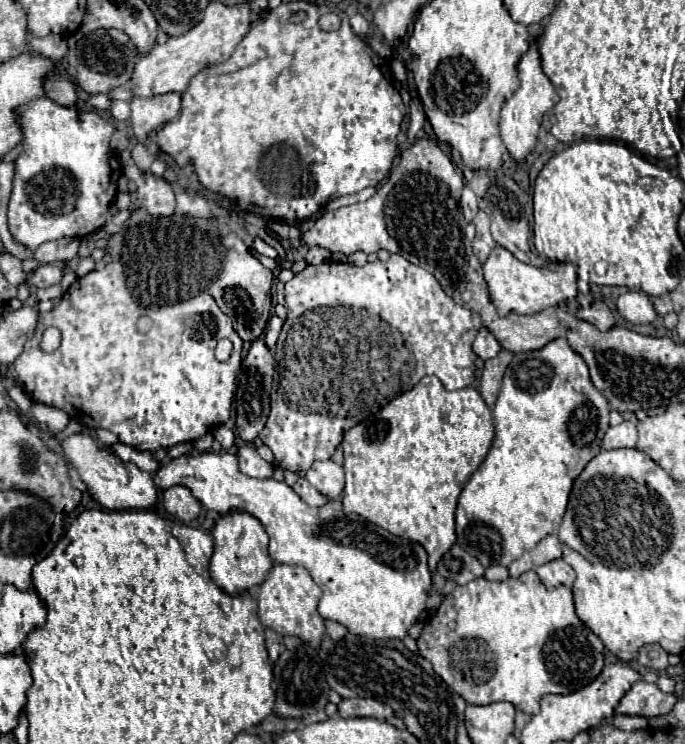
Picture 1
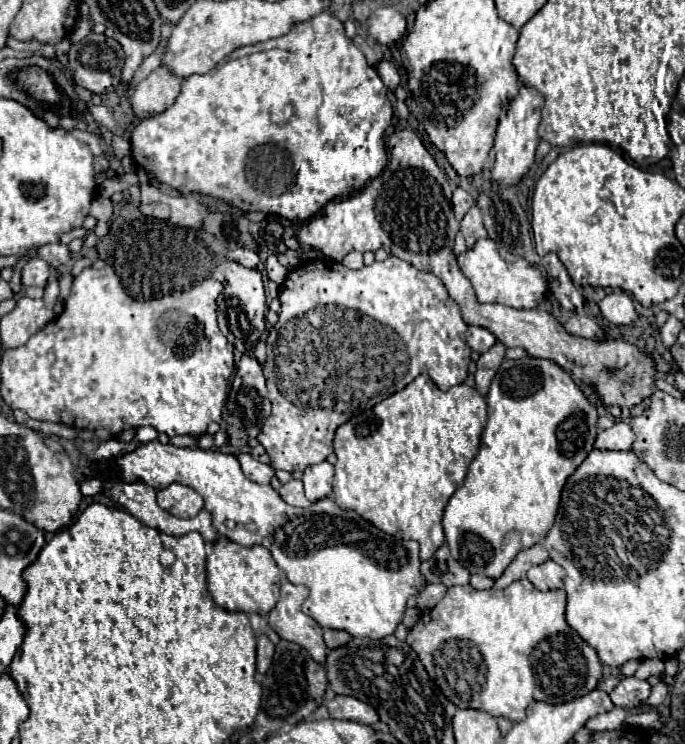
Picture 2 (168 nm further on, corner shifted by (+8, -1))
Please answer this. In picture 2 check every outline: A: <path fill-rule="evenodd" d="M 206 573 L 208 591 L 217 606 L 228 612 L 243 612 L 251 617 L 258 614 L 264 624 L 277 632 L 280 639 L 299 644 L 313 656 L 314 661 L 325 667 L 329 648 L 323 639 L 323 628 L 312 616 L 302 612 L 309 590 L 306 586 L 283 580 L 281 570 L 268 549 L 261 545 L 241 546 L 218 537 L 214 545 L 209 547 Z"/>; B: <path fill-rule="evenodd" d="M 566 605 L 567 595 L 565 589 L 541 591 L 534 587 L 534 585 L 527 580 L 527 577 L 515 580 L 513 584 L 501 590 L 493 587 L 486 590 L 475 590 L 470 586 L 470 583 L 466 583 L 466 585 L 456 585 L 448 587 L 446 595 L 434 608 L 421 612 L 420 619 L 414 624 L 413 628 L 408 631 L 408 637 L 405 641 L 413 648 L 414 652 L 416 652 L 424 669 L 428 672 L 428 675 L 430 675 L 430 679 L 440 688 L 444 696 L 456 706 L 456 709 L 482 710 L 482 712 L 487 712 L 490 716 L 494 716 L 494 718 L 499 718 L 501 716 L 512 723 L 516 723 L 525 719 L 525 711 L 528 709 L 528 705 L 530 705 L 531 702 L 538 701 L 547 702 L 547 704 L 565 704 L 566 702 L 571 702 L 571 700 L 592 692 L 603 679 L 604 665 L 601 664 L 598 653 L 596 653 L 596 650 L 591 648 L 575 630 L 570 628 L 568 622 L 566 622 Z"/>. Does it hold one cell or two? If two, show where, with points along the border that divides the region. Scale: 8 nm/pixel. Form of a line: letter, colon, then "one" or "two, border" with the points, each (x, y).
A: two, border (282, 579), (277, 601), (273, 608), (262, 618)
B: one

